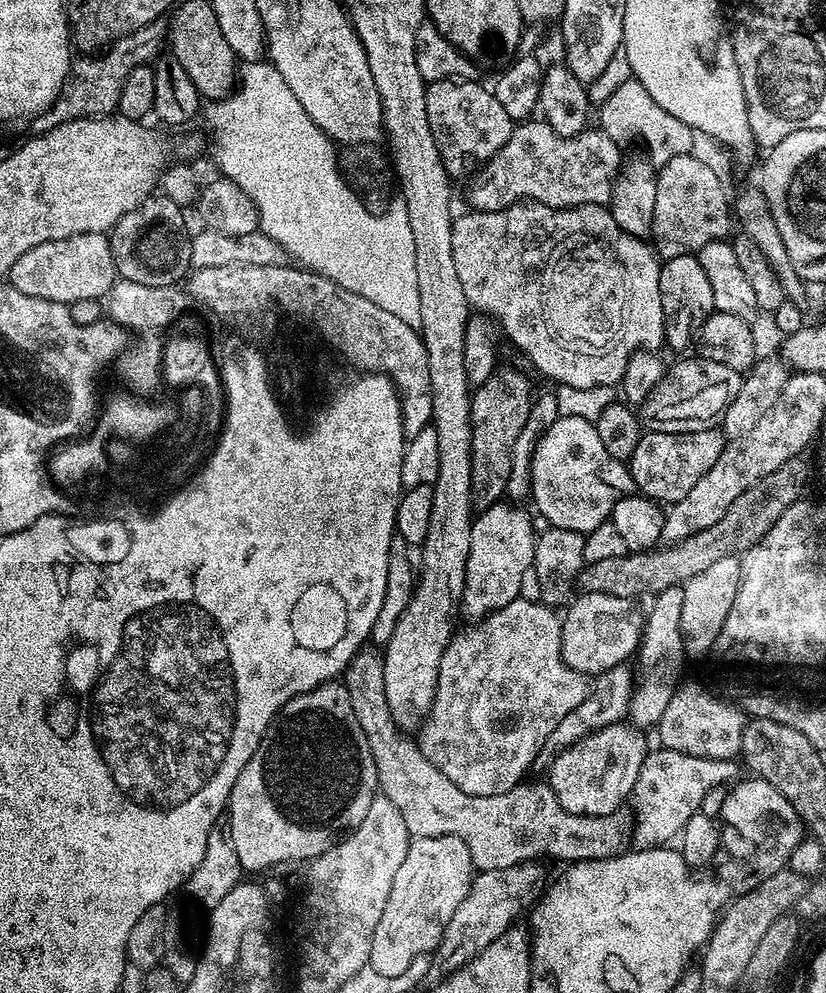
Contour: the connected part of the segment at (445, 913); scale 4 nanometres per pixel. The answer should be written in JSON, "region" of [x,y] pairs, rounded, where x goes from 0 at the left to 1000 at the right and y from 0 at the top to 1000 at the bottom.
{"region":[[[548,842],[504,844],[495,849],[492,865],[482,872],[462,924],[453,937],[446,962],[446,974],[460,983],[488,983],[492,976],[506,966],[517,964],[534,954],[540,933],[550,924],[559,904],[571,891],[574,875],[564,848]]]}

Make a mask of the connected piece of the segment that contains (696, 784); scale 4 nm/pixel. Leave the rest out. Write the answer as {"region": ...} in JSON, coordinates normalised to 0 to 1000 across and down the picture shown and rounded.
{"region":[[[803,751],[786,756],[777,767],[777,775],[772,775],[772,788],[765,794],[764,805],[770,806],[768,811],[769,829],[772,831],[772,846],[775,842],[775,850],[780,852],[804,852],[816,847],[828,837],[828,833],[835,824],[846,819],[850,812],[850,804],[855,804],[855,796],[861,794],[870,794],[878,788],[881,781],[883,766],[879,765],[856,765],[855,763],[845,763],[835,759],[826,759],[821,755],[811,755]]]}

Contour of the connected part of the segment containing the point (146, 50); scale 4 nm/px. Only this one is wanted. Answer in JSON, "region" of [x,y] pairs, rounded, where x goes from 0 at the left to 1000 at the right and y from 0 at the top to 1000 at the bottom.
{"region":[[[184,26],[166,32],[163,36],[149,36],[148,39],[139,40],[125,54],[93,55],[68,102],[53,113],[38,118],[38,136],[50,137],[52,133],[65,131],[80,123],[137,116],[143,110],[143,99],[148,99],[148,87],[153,87],[157,70],[169,64],[179,64],[190,55],[189,47],[192,44],[194,32],[189,26]]]}

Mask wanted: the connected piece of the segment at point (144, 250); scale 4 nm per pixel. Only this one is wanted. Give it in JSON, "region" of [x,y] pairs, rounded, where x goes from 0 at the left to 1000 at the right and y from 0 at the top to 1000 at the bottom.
{"region":[[[197,195],[178,197],[167,208],[154,213],[131,238],[142,279],[172,290],[203,292],[207,286],[215,285],[232,270],[232,238],[223,227],[223,218],[224,210]]]}

